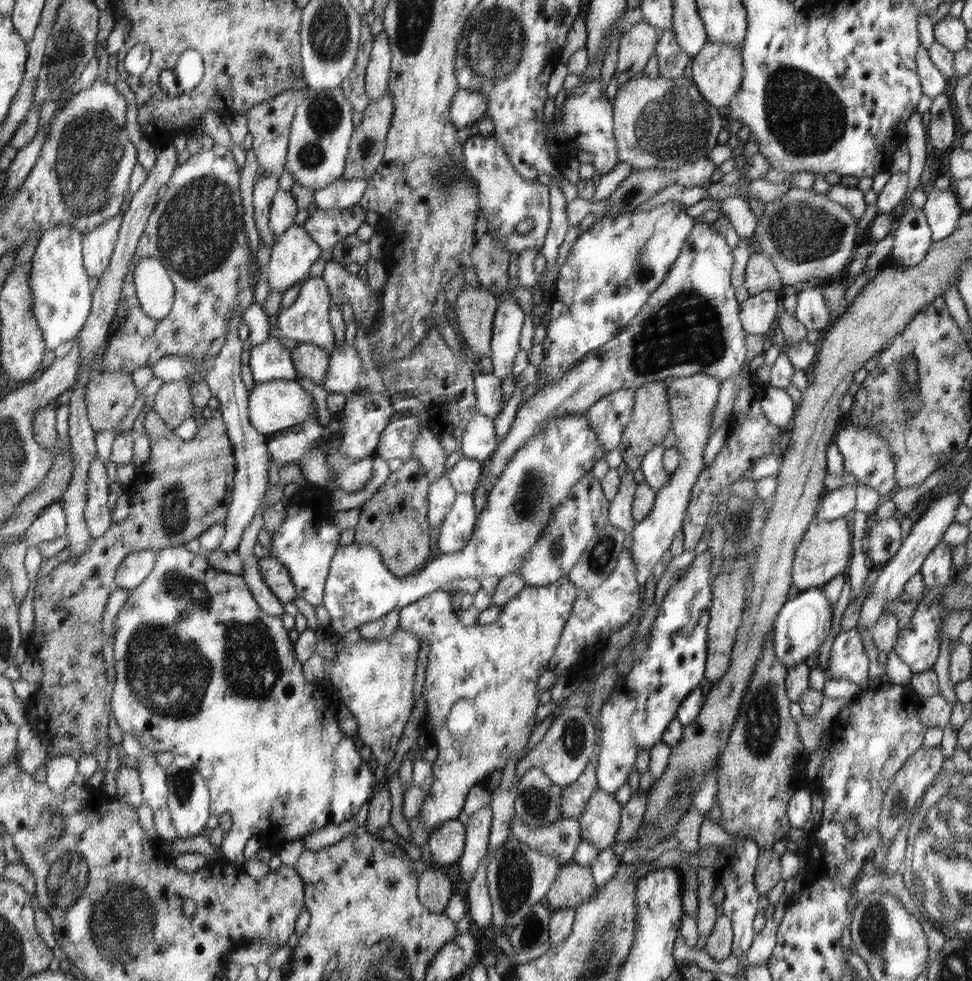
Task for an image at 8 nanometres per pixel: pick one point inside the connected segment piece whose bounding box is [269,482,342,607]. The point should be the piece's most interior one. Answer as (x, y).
(305, 542)

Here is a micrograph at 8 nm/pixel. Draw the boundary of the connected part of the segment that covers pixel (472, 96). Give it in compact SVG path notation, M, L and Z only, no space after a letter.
M460 88L452 102L451 118L461 129L478 123L487 114L488 103L480 92Z

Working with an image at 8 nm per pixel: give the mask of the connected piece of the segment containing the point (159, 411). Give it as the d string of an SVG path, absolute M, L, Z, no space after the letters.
M166 382L154 396L154 405L148 409L162 420L163 426L173 430L194 416L194 407L191 385L186 382Z

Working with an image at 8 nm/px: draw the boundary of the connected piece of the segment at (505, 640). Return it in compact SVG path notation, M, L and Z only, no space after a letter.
M568 578L548 586L527 585L520 594L500 607L502 613L496 621L486 625L477 623L468 628L452 612L451 595L444 591L433 592L399 609L399 627L417 636L419 642L428 640L430 648L423 686L424 700L427 700L423 729L429 730L432 745L438 746L438 755L432 763L433 782L419 812L421 822L429 833L448 820L458 819L472 786L488 788L485 780L490 774L495 770L504 771L509 760L519 762L525 757L529 738L539 722L540 688L536 683L548 669L563 628L571 616L578 588Z

